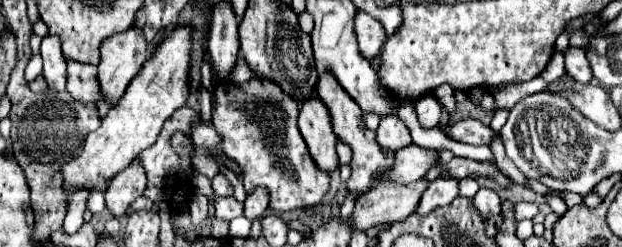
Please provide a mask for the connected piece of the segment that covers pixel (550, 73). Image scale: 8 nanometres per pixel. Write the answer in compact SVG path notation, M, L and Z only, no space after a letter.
M555 53L555 55L553 55L553 59L549 61L547 69L541 73L541 77L543 77L545 81L555 81L555 79L559 79L559 75L563 73L563 69L565 69L563 53Z

